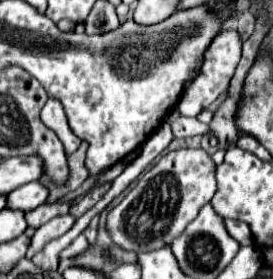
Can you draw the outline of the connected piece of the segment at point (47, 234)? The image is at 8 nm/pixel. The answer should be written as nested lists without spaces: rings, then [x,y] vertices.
[[[66,214],[66,216],[58,216],[58,218],[52,218],[50,222],[42,224],[36,230],[36,234],[32,236],[32,244],[30,244],[30,250],[26,252],[26,258],[32,258],[34,252],[40,252],[46,242],[62,236],[68,228],[72,228],[74,222],[76,222],[76,218],[72,214]]]

